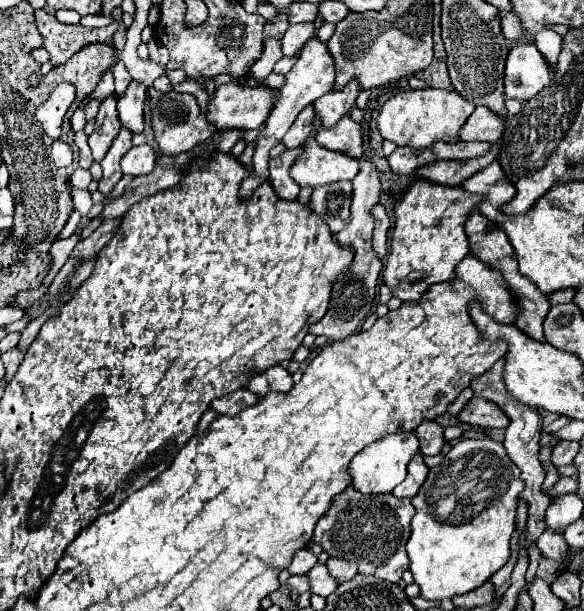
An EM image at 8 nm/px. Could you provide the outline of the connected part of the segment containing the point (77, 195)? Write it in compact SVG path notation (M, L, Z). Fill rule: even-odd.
M67 180L67 186L69 186L69 190L71 190L71 198L73 198L75 208L77 208L83 216L87 216L87 214L89 214L89 210L91 210L91 206L93 206L89 190L77 190L77 188L73 188L71 180Z

